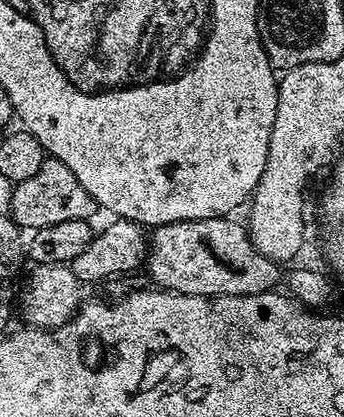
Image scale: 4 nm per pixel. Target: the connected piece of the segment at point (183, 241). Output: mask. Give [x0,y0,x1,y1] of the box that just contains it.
[144,217,280,295]

